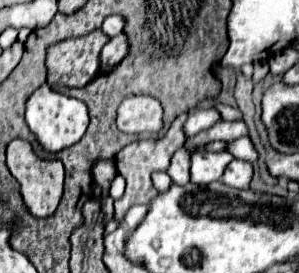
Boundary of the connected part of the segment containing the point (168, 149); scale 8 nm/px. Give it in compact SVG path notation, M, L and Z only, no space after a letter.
M188 113L181 114L175 118L170 128L165 133L165 136L156 140L138 140L134 144L128 144L124 150L120 150L120 154L114 158L116 162L116 168L118 168L118 174L122 174L126 178L126 192L120 200L114 202L114 210L116 210L116 220L122 220L126 210L134 204L150 204L150 200L154 196L158 196L158 190L152 186L152 180L150 180L150 174L154 170L166 170L168 164L170 164L170 158L172 154L186 142L184 138L184 132L182 132L182 126L188 118Z

